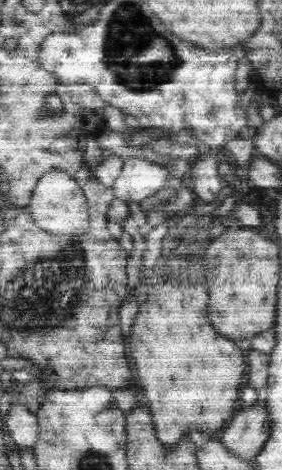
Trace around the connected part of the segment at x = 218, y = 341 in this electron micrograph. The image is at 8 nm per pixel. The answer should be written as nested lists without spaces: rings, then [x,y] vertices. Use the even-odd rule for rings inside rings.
[[[151,289],[149,299],[139,309],[130,341],[129,357],[135,359],[159,443],[175,447],[191,433],[215,433],[217,437],[240,409],[240,393],[247,384],[246,358],[245,351],[241,353],[231,339],[211,329],[207,321],[207,289]],[[191,419],[193,431],[189,431]]]

